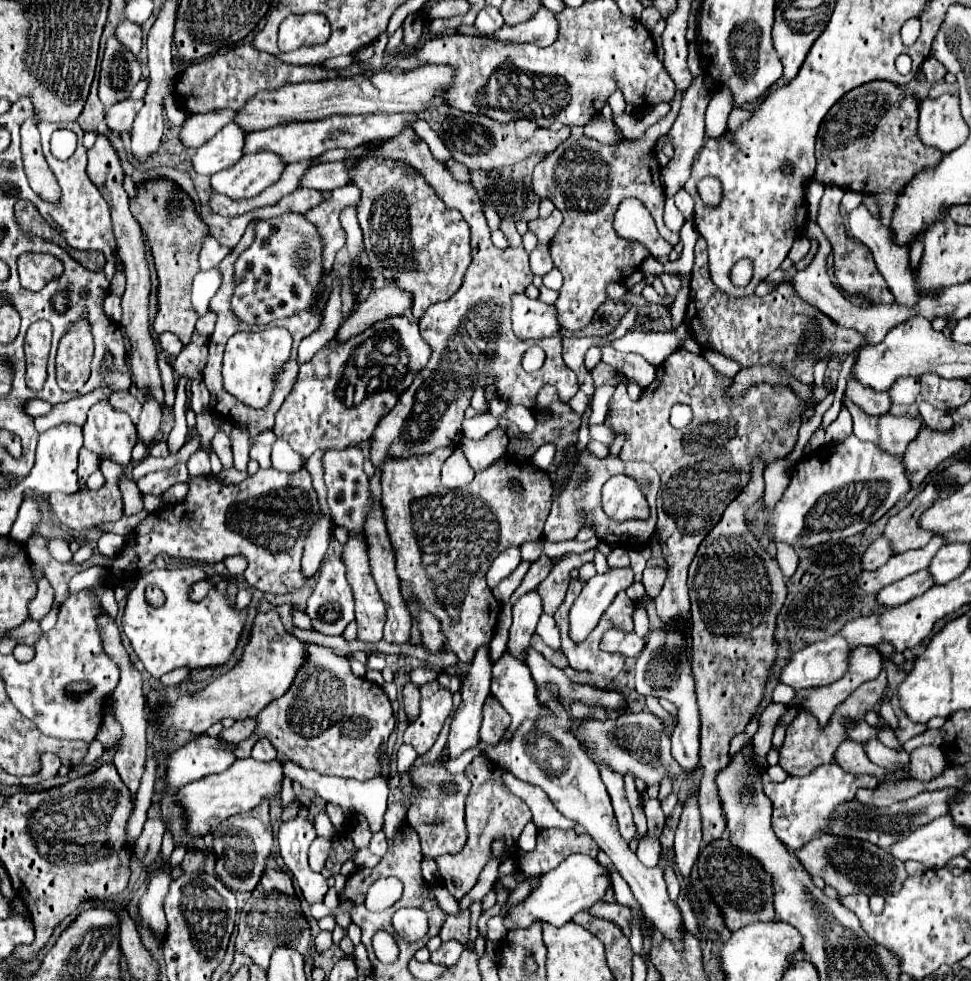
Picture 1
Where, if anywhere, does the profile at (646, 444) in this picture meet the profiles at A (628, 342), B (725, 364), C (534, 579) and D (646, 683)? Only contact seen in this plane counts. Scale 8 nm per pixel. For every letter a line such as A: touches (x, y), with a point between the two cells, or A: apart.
A: touches (668, 356)
B: touches (714, 367)
C: apart
D: touches (672, 625)

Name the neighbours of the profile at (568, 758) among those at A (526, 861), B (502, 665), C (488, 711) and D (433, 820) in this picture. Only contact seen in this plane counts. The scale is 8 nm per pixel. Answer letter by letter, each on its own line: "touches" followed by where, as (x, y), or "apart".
A: touches (593, 839)
B: touches (539, 719)
C: touches (488, 743)
D: touches (449, 771)

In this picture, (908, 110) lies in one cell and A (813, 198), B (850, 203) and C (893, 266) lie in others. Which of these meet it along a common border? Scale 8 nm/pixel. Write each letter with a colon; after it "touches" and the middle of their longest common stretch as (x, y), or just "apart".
A: touches (818, 182)
B: touches (855, 190)
C: touches (884, 225)

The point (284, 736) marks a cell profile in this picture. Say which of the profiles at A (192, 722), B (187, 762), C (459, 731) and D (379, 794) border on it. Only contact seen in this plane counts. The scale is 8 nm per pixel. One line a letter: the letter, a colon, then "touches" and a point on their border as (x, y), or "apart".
A: touches (291, 682)
B: touches (236, 753)
C: apart
D: touches (329, 775)

